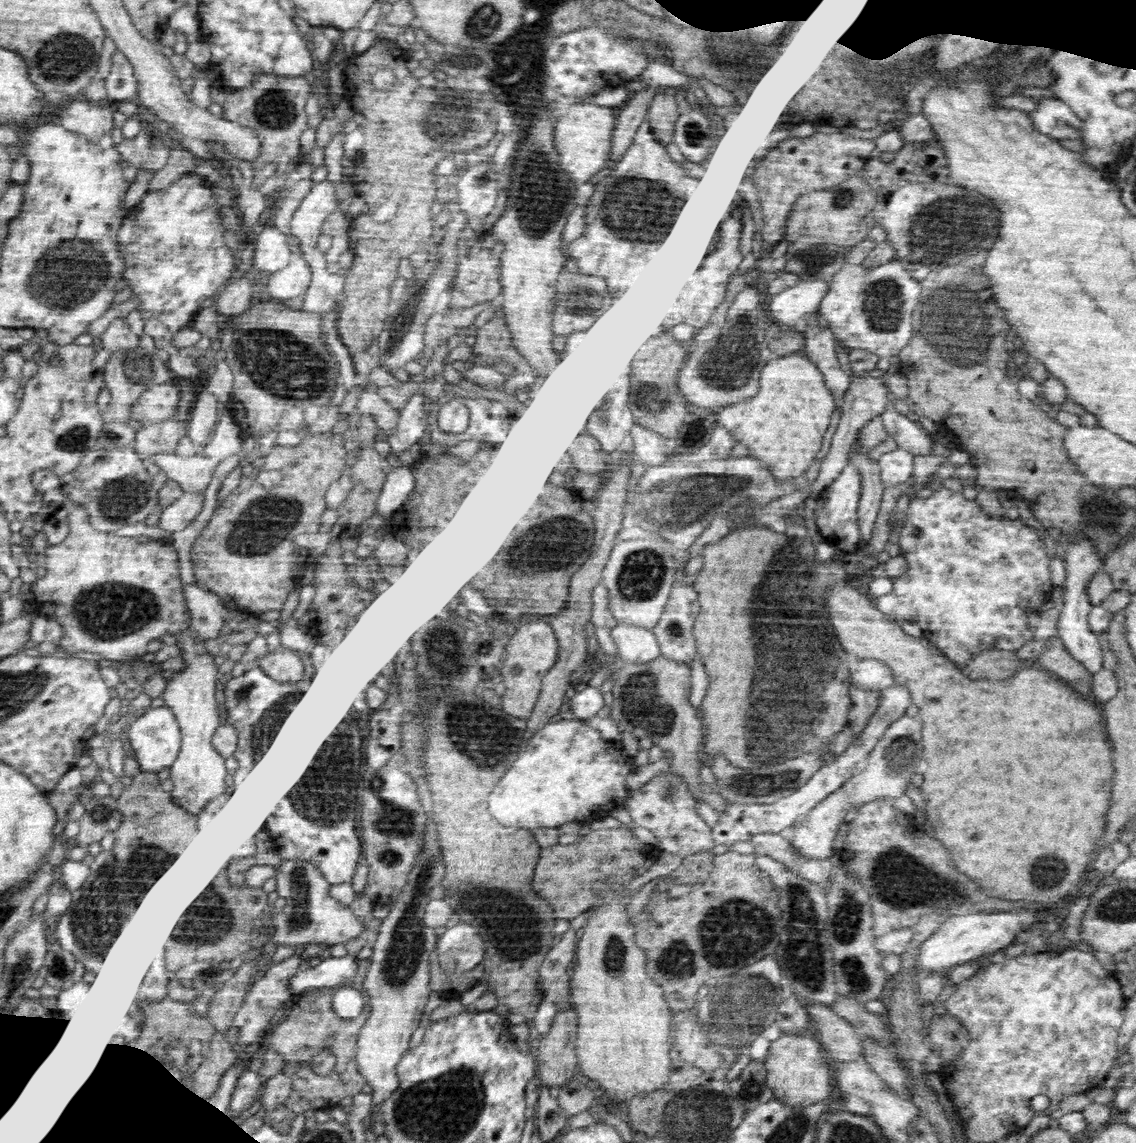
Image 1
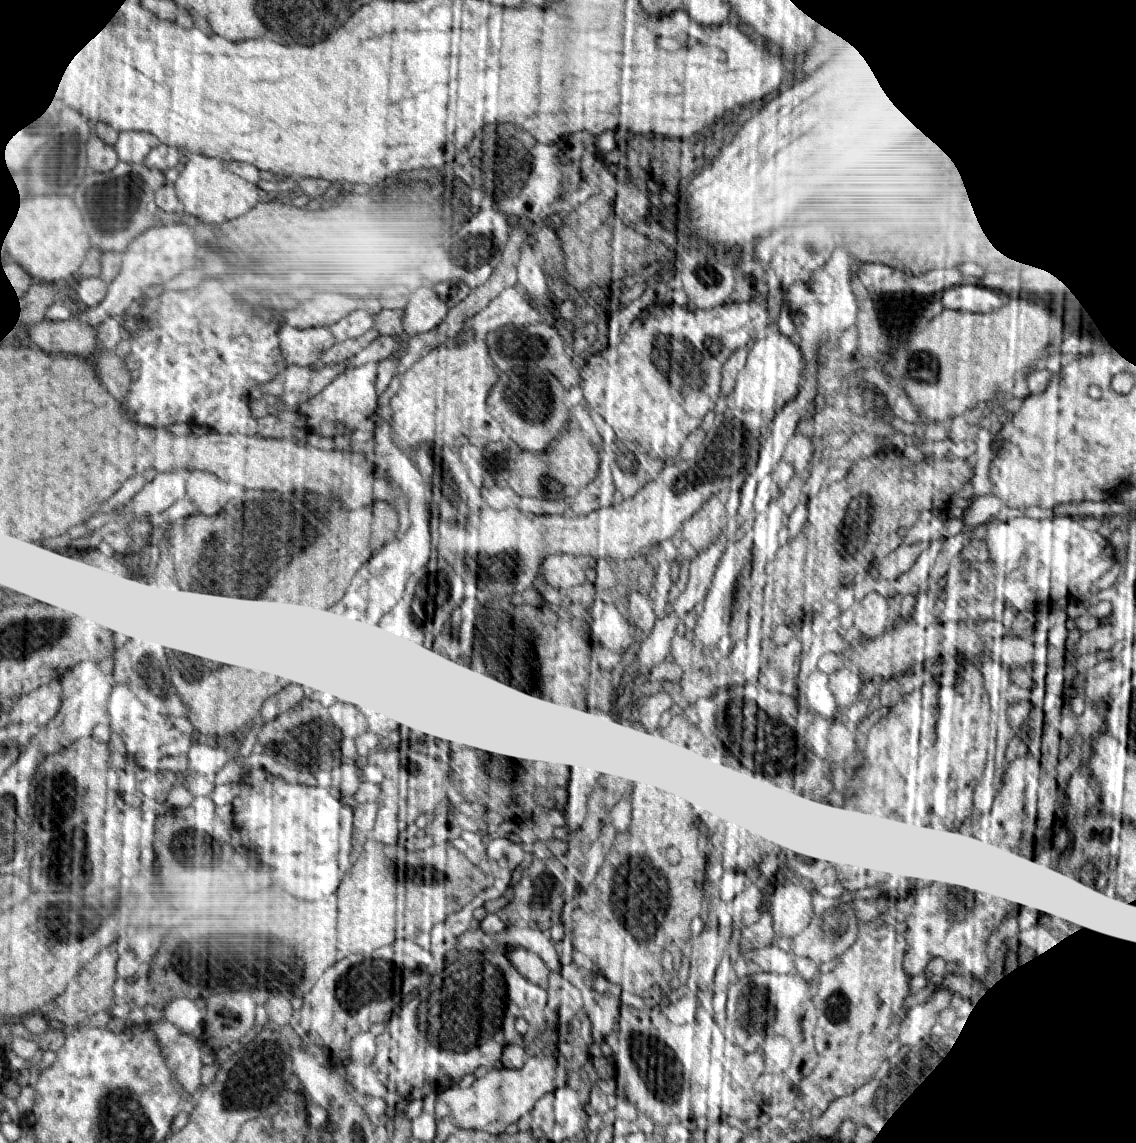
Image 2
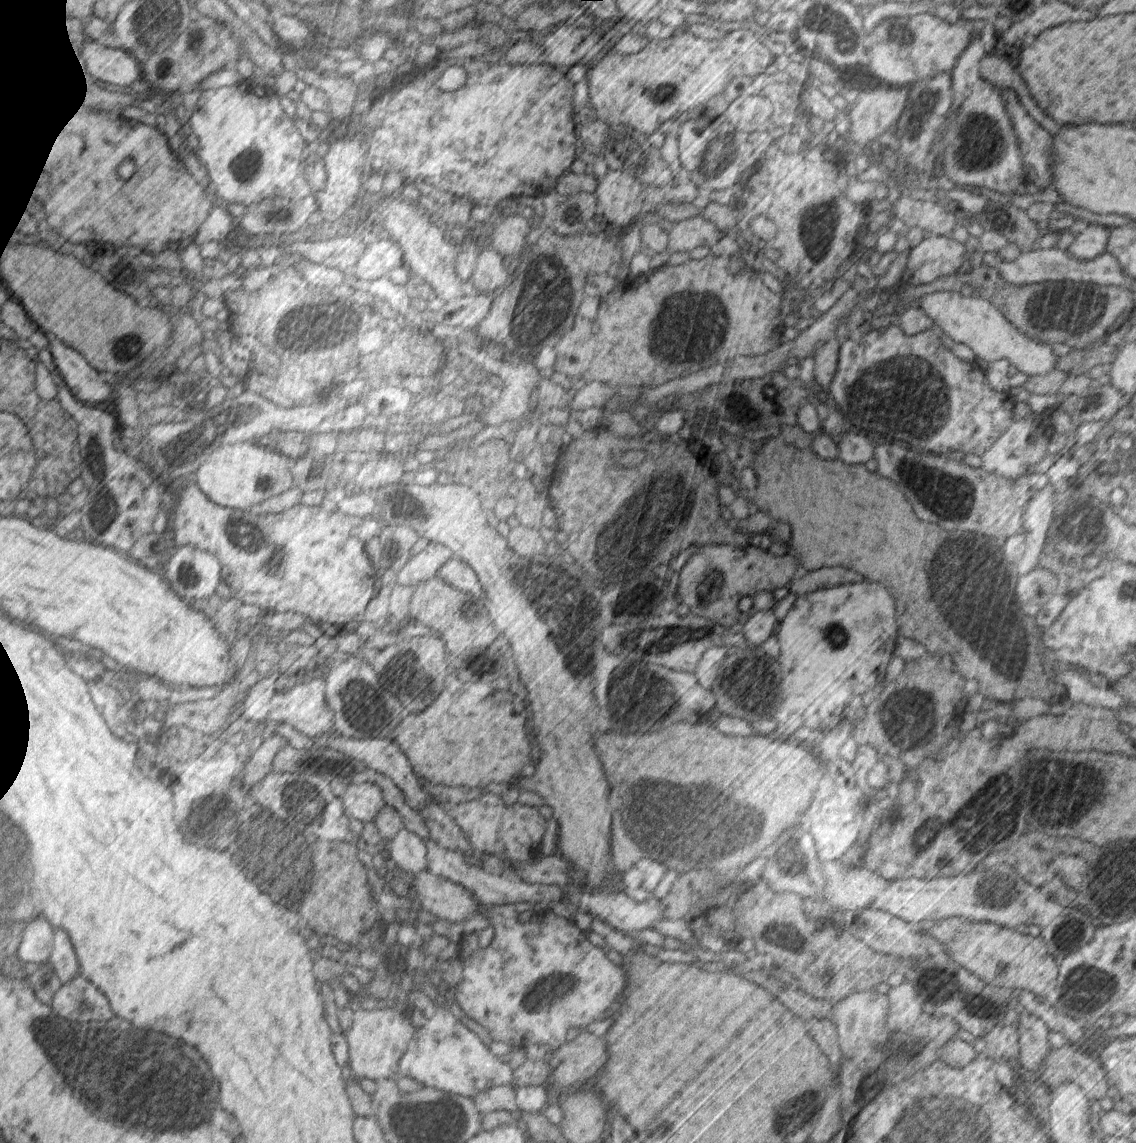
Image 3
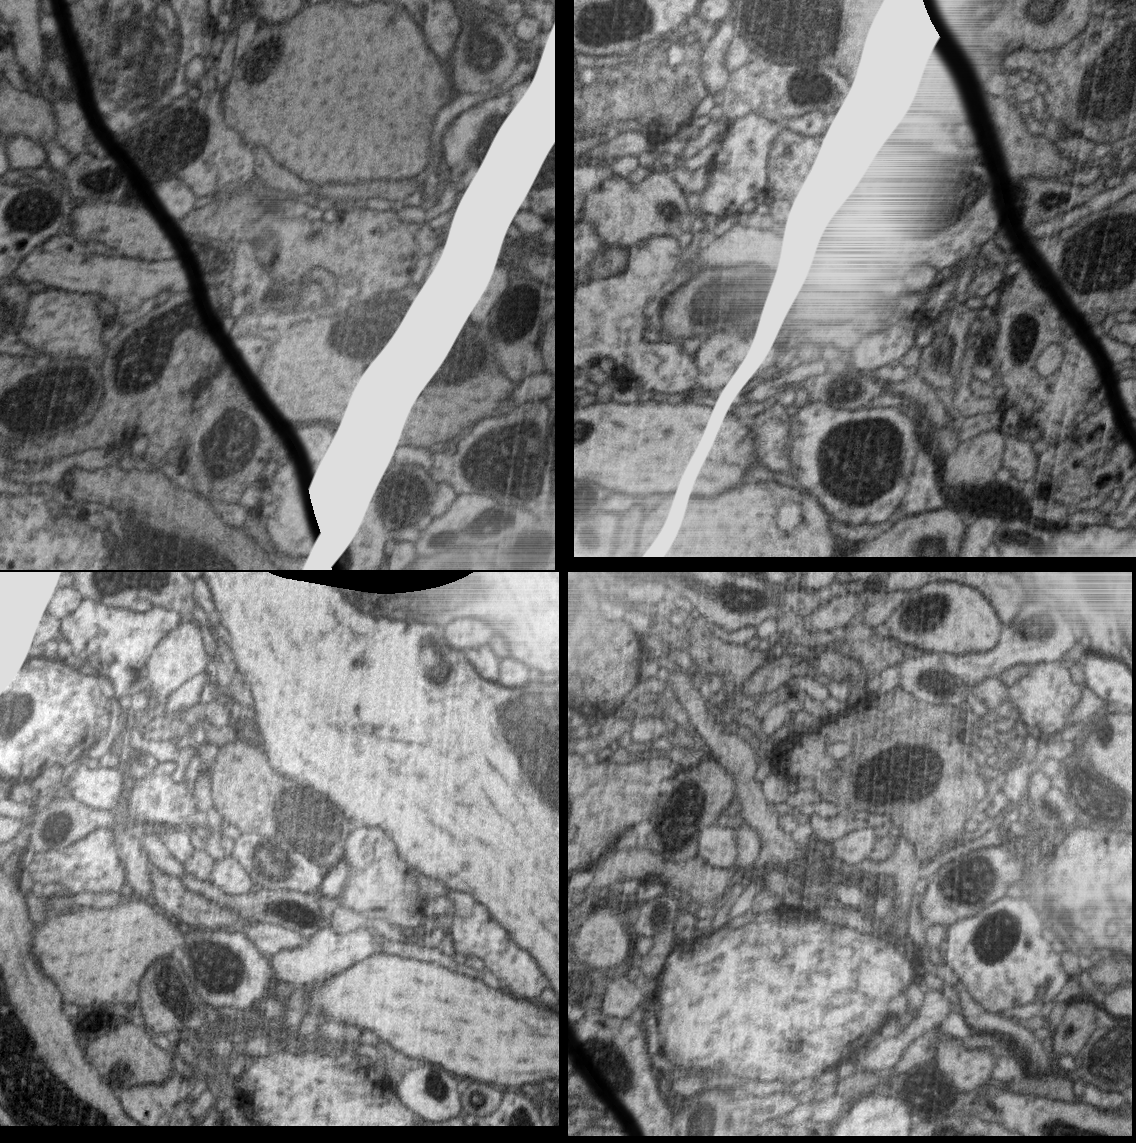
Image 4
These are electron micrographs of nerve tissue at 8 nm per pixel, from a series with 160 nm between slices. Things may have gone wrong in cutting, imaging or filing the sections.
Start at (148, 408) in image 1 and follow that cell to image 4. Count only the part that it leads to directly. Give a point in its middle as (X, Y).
(601, 940)

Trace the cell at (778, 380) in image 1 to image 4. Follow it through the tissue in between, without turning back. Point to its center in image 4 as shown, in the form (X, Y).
(98, 955)

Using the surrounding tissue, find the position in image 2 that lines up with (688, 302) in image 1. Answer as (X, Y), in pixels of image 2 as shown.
(610, 394)

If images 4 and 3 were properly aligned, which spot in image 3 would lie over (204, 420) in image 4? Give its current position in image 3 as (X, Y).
(934, 745)

